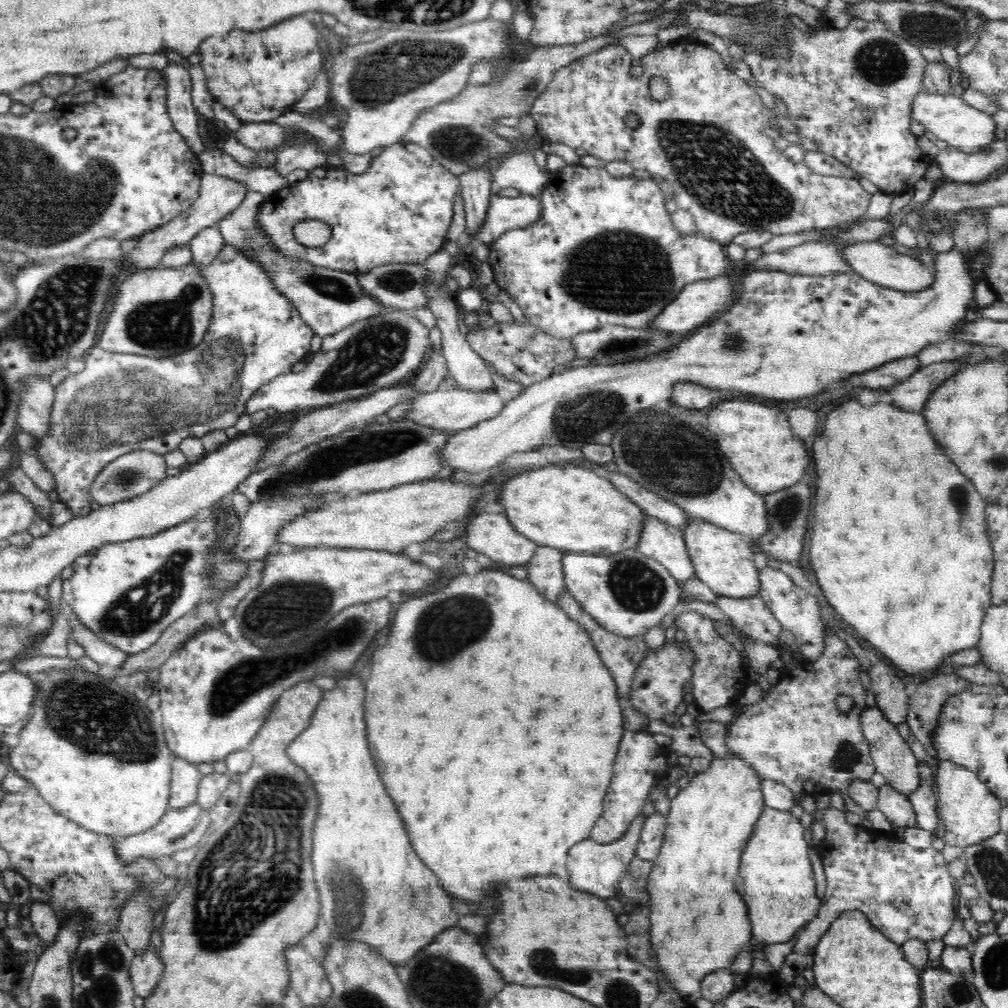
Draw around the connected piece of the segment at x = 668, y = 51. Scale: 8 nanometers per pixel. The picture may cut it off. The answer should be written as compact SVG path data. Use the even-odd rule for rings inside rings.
M675 43L666 48L659 46L649 54L646 54L646 56L640 58L640 68L642 68L640 74L632 72L634 70L634 58L620 44L610 44L602 48L602 50L582 56L579 60L569 64L568 67L560 68L555 73L553 80L550 81L549 88L540 93L540 96L534 98L533 108L530 109L529 115L538 122L539 134L544 134L550 143L563 143L574 149L584 148L587 154L602 158L606 162L622 160L628 162L633 169L650 172L650 175L656 179L667 179L671 182L672 187L674 187L674 192L670 195L670 198L676 200L677 208L684 209L692 215L697 230L700 231L702 236L710 237L725 246L732 243L732 238L742 233L766 231L774 235L779 235L804 232L804 230L827 229L839 226L844 222L856 221L866 212L872 194L866 192L858 181L850 180L850 178L837 178L816 174L804 161L793 162L784 155L782 149L778 149L774 145L775 137L772 134L773 131L771 131L770 126L777 123L776 114L770 108L764 106L760 96L744 80L741 80L737 75L730 73L726 69L722 56L712 50L712 48L697 43L689 45ZM656 76L666 79L671 88L669 99L662 102L653 99L649 91L650 80Z

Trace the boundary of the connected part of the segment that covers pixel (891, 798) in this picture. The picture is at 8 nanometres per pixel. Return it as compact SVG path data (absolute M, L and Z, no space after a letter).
M888 782L878 788L877 809L883 813L892 827L912 828L917 826L911 801L907 796L892 788Z

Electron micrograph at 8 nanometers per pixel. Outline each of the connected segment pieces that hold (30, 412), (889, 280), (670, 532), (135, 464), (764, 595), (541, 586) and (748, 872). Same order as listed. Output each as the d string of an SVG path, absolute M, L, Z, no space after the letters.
M30 382L22 398L18 426L33 438L44 438L50 428L50 412L54 404L54 386L46 382Z
M860 241L840 250L840 258L848 263L850 270L866 280L892 290L904 292L918 292L932 284L932 271L928 264L922 264L918 259L887 247L878 241Z
M644 516L641 540L636 550L666 567L678 583L696 577L696 569L689 559L682 530L668 526L657 518Z
M134 450L134 452L124 453L100 470L90 486L90 495L101 506L134 499L150 491L161 480L164 480L168 476L167 467L167 462L160 453L149 450Z
M771 566L764 567L759 570L758 576L760 579L759 597L764 600L764 605L768 606L772 615L780 621L782 628L794 634L795 644L803 659L817 660L824 652L824 632L826 632L818 600L814 596L808 596L804 589L796 586L792 579L780 569L774 569Z
M539 547L536 550L535 556L526 564L527 578L531 580L538 593L543 594L544 597L552 602L556 602L561 593L564 593L566 590L562 564L564 553L556 548Z
M764 808L742 852L736 888L748 904L752 936L762 944L788 942L800 928L816 918L821 908L820 898L816 896L808 843L799 818L790 811Z

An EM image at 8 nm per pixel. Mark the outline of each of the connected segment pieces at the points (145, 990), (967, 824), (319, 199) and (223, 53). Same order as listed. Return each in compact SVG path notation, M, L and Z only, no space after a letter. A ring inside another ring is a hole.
M148 944L144 952L134 952L134 958L130 962L130 980L138 996L150 996L152 988L160 982L161 973L164 970L159 953Z
M950 760L940 762L933 775L932 783L937 798L936 814L942 820L945 830L956 835L956 845L966 848L980 844L988 837L1000 833L1000 800L973 773Z
M407 141L386 146L377 157L372 158L362 174L348 174L346 180L344 170L328 170L328 166L318 166L314 172L308 171L308 180L267 195L260 207L259 226L271 237L271 242L275 248L279 248L279 252L298 260L306 260L314 266L356 275L382 264L422 264L446 242L454 216L452 202L456 192L461 190L461 185L458 176L451 174L422 146ZM302 220L325 222L331 228L330 240L316 248L300 244L292 235L292 228Z
M298 15L292 20L283 20L274 26L254 31L235 31L234 39L220 40L220 48L206 50L202 44L201 67L207 77L207 86L222 106L228 106L240 120L246 122L273 122L274 119L284 115L302 95L308 91L314 80L321 74L323 67L323 55L319 48L319 37L321 36L306 16Z

